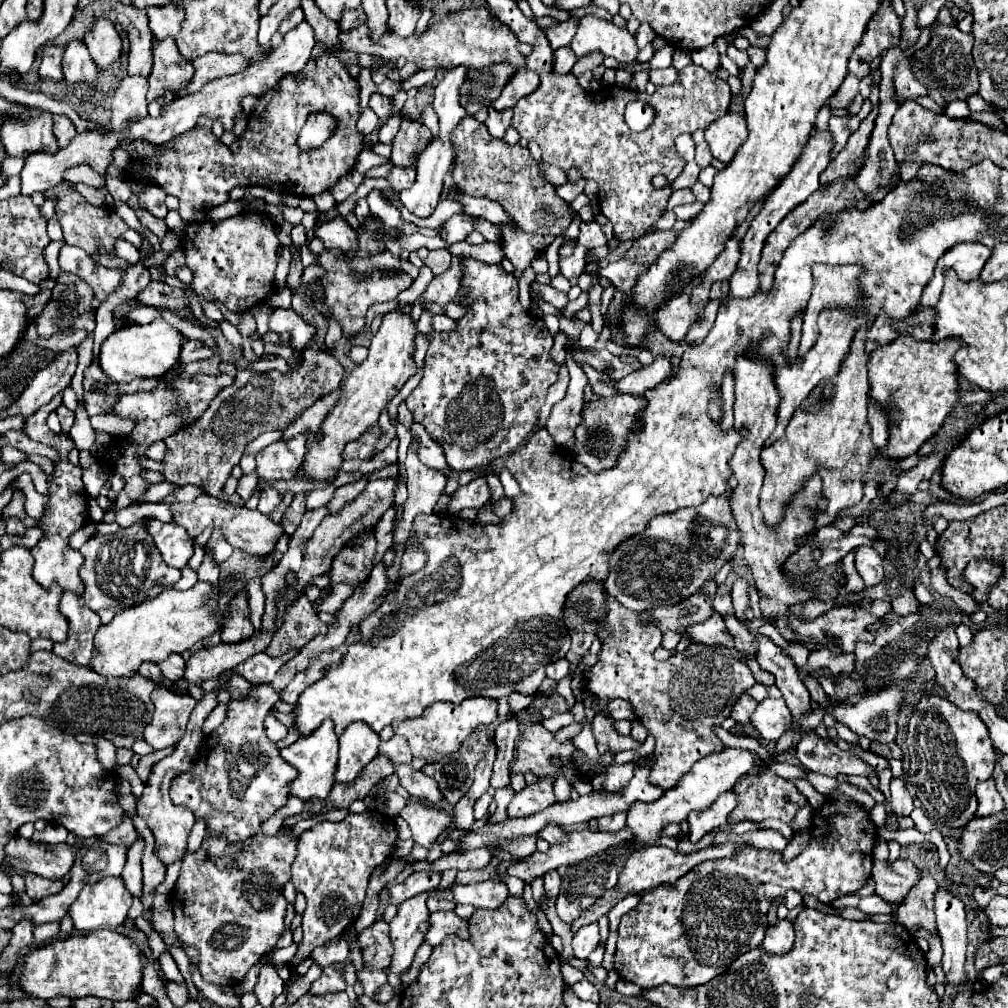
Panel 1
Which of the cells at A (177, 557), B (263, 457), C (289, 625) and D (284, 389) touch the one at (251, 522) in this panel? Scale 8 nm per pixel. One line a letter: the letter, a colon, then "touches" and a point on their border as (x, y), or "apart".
A: touches (184, 529)
B: apart
C: apart
D: touches (223, 501)

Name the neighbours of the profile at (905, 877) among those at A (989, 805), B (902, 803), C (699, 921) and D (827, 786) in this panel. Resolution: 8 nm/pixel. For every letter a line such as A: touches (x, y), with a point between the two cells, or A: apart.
A: apart
B: apart
C: touches (872, 868)
D: apart

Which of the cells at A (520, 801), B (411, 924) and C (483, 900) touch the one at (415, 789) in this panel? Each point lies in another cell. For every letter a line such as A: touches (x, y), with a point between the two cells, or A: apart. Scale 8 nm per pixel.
A: apart
B: apart
C: apart

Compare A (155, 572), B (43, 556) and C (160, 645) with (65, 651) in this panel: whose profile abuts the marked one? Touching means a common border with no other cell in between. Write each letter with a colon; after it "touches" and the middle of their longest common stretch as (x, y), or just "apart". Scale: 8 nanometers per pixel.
A: touches (86, 604)
B: touches (72, 593)
C: touches (94, 636)

